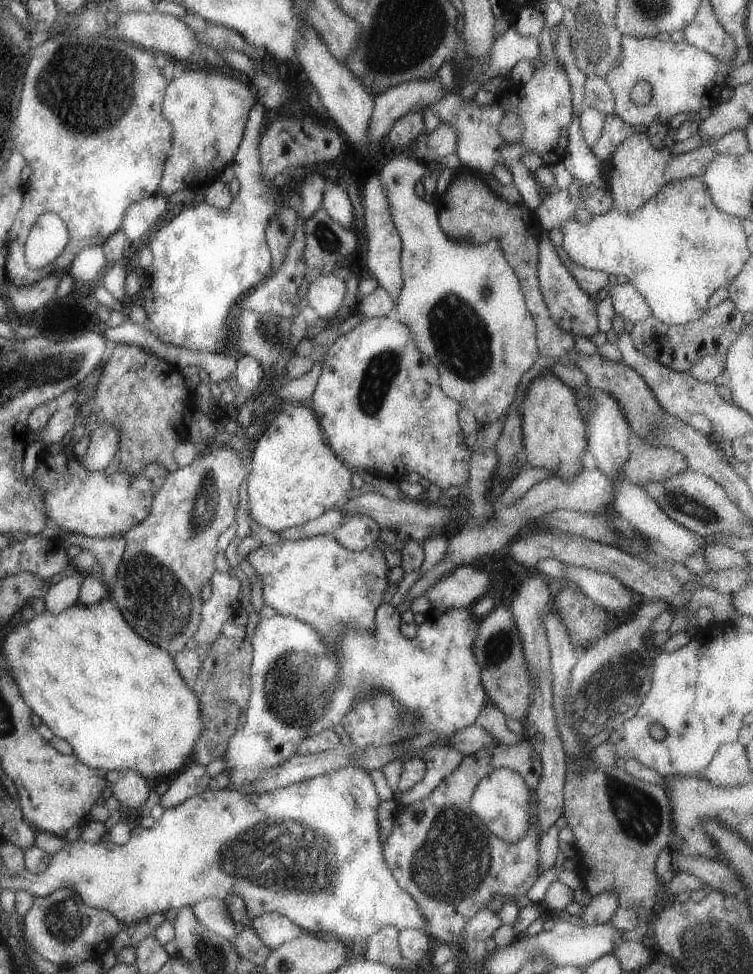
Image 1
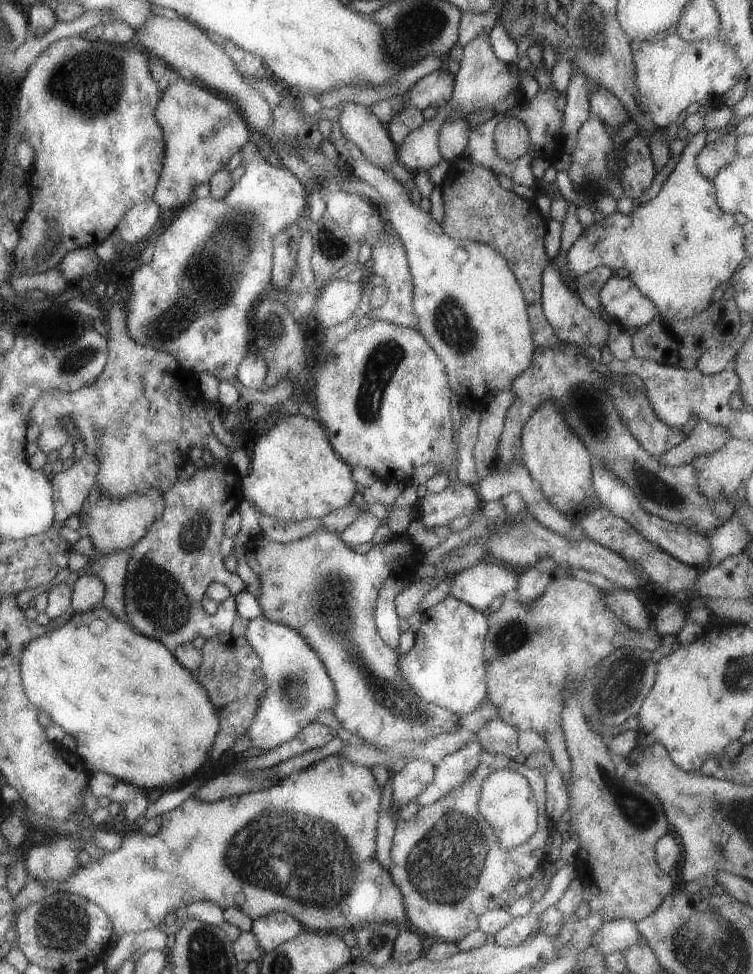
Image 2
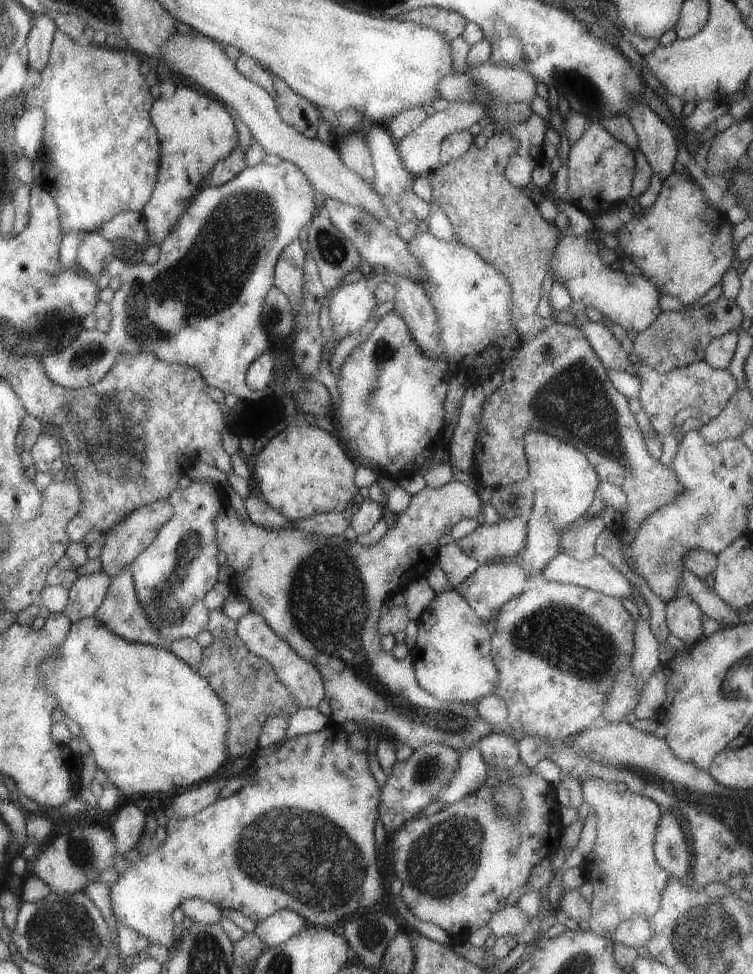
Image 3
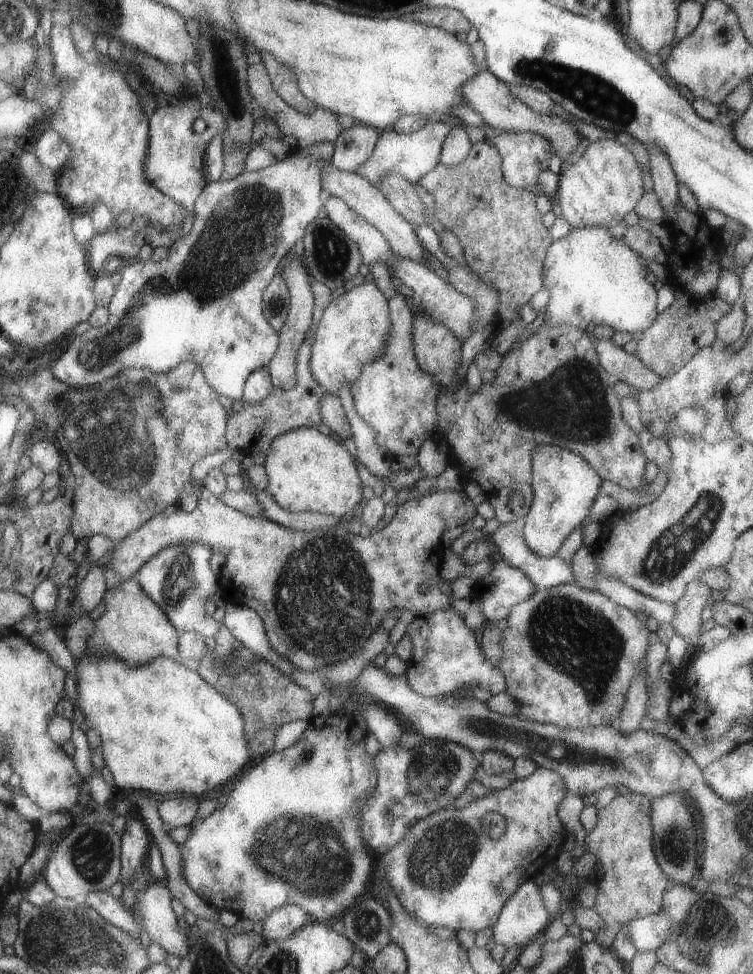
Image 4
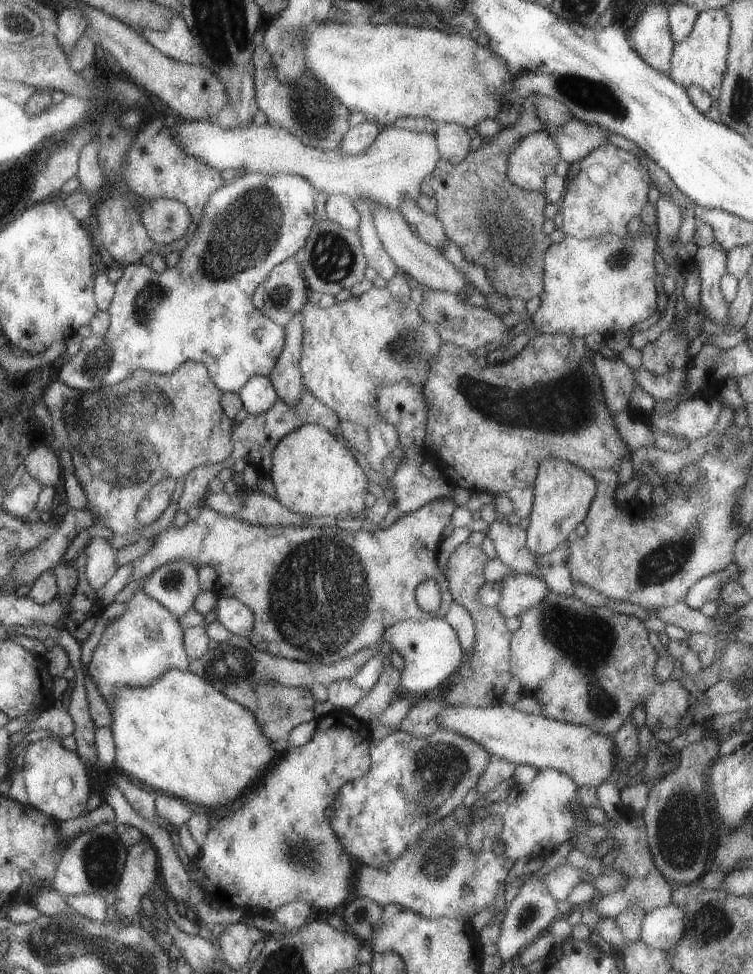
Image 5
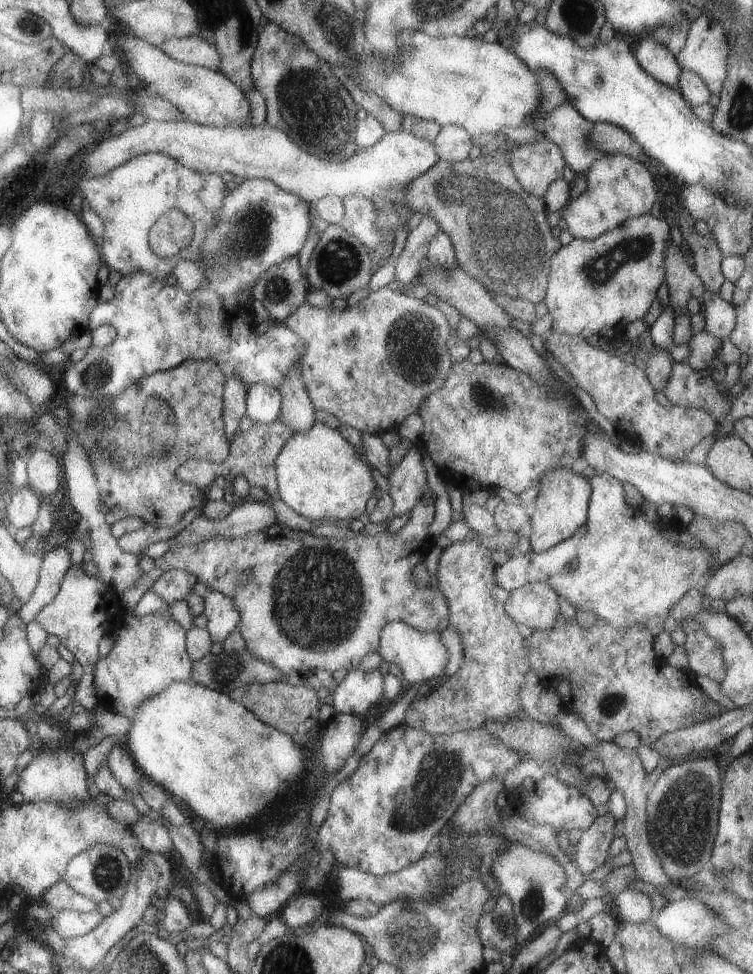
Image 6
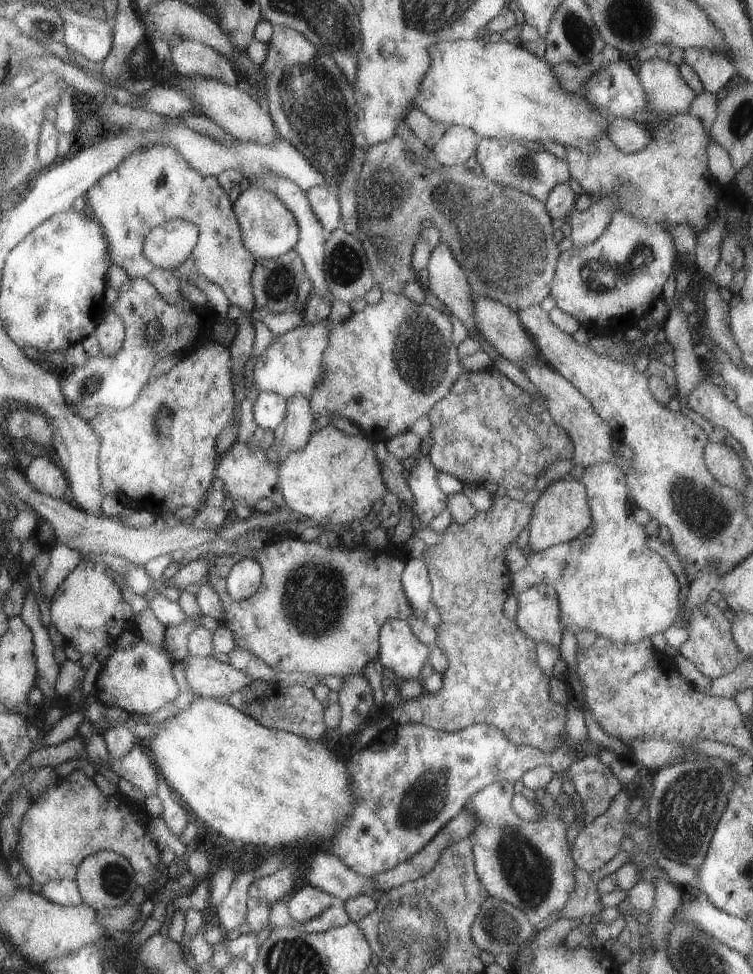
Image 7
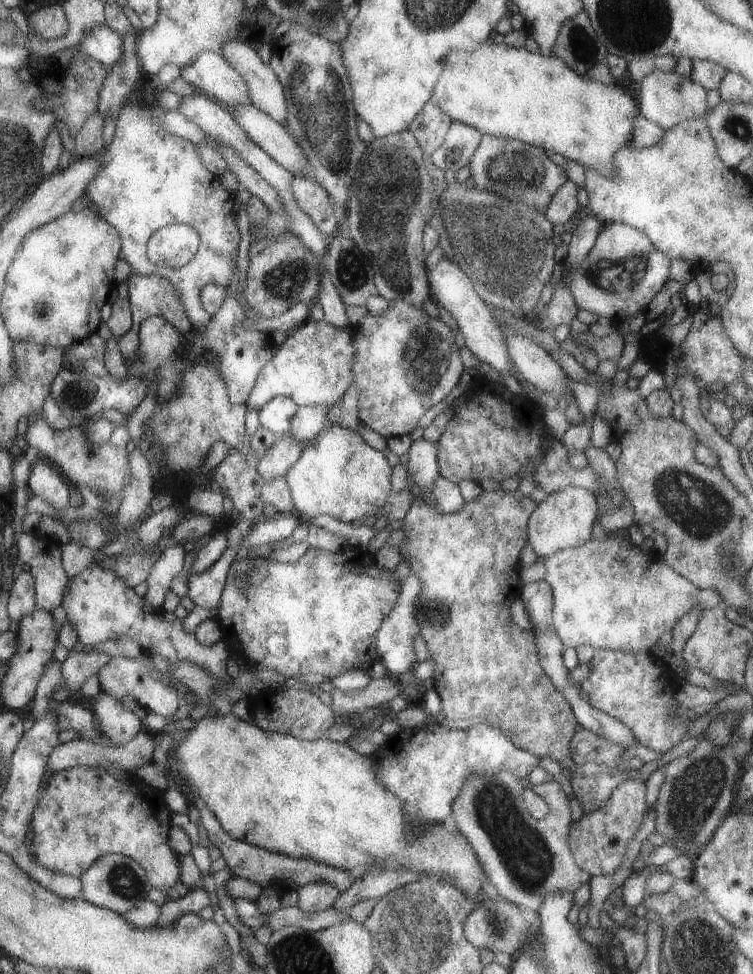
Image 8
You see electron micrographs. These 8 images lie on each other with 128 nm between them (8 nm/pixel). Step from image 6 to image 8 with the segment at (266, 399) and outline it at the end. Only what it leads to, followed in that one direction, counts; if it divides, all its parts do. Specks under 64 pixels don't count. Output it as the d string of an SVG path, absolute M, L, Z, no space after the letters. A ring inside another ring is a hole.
M274 396L257 410L258 423L277 436L283 434L289 429L291 417L297 407L290 398Z

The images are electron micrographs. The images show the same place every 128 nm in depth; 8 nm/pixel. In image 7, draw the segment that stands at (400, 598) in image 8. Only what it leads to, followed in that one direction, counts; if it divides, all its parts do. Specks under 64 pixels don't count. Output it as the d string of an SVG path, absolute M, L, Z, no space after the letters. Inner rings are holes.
M423 554L406 562L400 574L400 584L413 612L419 618L424 618L430 601L431 584L427 576ZM393 618L379 628L376 658L396 678L418 679L429 653L430 648L413 636L407 622Z

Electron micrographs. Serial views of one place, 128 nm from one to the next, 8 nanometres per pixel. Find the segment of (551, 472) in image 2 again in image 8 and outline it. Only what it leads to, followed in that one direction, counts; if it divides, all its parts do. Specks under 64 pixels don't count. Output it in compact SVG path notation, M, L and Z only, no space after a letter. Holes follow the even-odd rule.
M566 486L548 494L545 500L535 506L526 522L526 540L536 556L545 558L557 550L581 546L589 540L589 534L597 516L596 500L592 491Z

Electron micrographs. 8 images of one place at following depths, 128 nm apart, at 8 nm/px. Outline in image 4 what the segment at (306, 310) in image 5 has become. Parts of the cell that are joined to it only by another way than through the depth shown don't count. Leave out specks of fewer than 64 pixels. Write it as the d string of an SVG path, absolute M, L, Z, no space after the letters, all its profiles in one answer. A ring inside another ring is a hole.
M363 283L346 290L323 309L307 360L311 378L318 382L323 393L337 396L339 386L350 388L351 382L361 374L361 368L379 356L389 330L387 309L388 301L374 283Z

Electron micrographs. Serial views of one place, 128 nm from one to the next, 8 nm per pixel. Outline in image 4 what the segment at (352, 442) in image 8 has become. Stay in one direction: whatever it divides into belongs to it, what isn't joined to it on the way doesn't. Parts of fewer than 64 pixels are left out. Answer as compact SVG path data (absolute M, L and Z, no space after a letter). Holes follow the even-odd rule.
M321 427L288 430L277 436L267 450L262 464L267 476L264 491L287 512L311 511L341 519L363 501L356 463L345 447L335 442Z

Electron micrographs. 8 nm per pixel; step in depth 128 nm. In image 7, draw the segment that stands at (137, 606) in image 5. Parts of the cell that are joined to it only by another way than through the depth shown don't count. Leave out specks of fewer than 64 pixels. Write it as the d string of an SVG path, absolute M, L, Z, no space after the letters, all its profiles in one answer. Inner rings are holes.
M139 637L129 648L112 647L109 656L96 674L94 695L105 707L117 707L130 715L146 715L171 702L180 693L171 675L173 661L165 647L155 648Z

